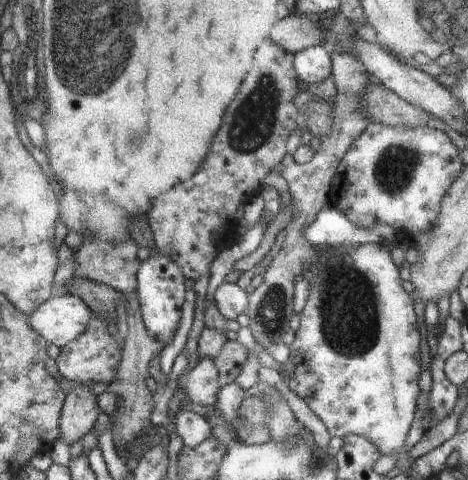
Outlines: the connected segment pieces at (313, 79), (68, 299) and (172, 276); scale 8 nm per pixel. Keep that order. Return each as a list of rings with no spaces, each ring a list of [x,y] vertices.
[[[311,46],[295,52],[293,64],[298,78],[310,84],[325,81],[332,75],[331,53],[325,46]]]
[[[59,293],[49,298],[34,314],[28,317],[31,324],[47,341],[57,347],[63,347],[80,338],[89,329],[93,310],[79,296],[69,293]]]
[[[154,254],[140,265],[136,274],[137,278],[137,300],[144,319],[144,326],[148,334],[157,338],[163,345],[172,343],[174,335],[180,328],[182,317],[180,307],[184,303],[186,279],[182,270],[176,266],[176,262],[169,256]]]

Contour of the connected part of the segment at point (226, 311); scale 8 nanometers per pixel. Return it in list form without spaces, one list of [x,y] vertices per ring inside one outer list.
[[[229,279],[218,286],[214,298],[218,312],[226,320],[236,320],[240,314],[246,312],[249,303],[247,292]]]

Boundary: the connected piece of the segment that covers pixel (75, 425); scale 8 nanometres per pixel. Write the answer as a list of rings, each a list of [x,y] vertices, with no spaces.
[[[76,382],[67,396],[62,408],[63,416],[59,421],[62,440],[72,445],[92,431],[101,410],[95,394],[88,382]]]

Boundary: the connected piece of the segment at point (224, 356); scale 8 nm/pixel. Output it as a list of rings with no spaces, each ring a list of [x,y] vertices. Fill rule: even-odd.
[[[226,340],[222,350],[213,358],[218,372],[218,382],[220,387],[234,382],[236,377],[245,367],[250,351],[244,344],[232,340]]]

